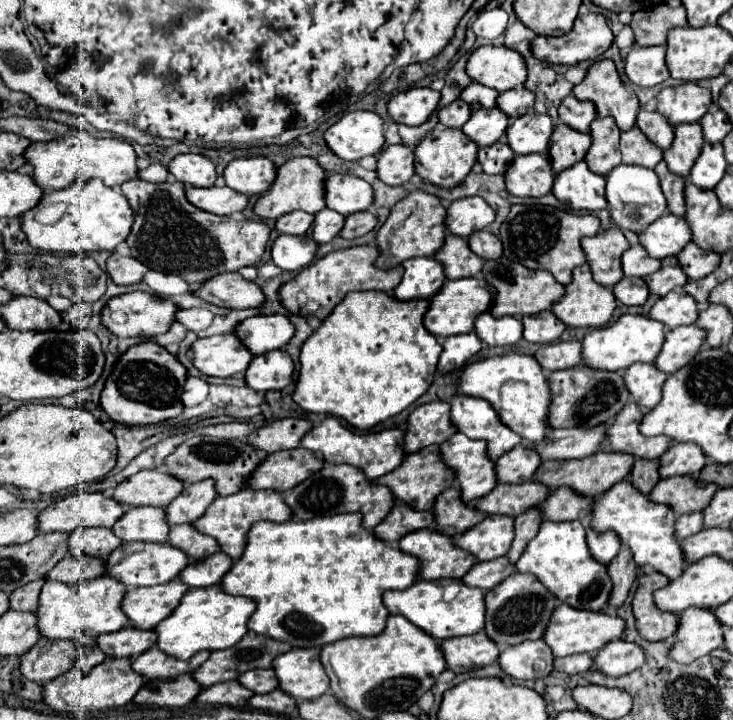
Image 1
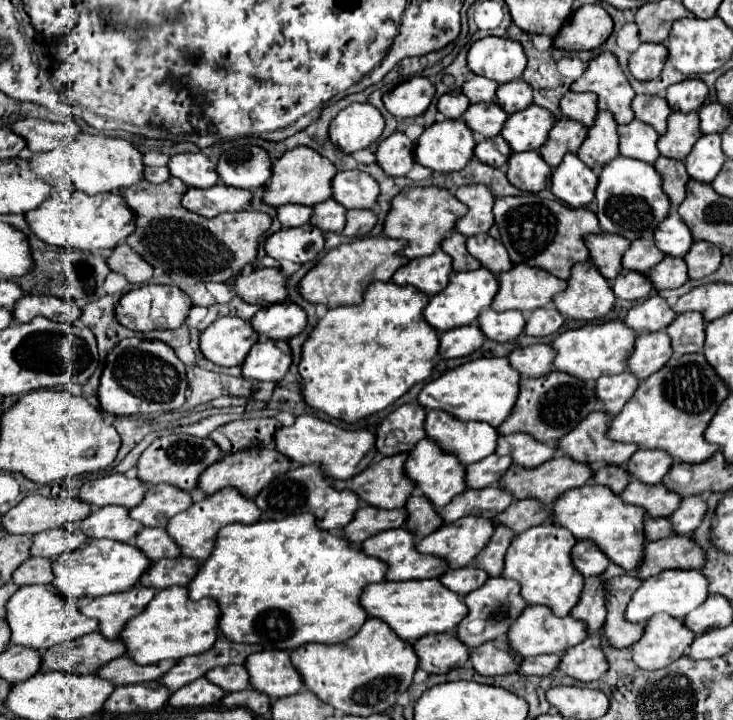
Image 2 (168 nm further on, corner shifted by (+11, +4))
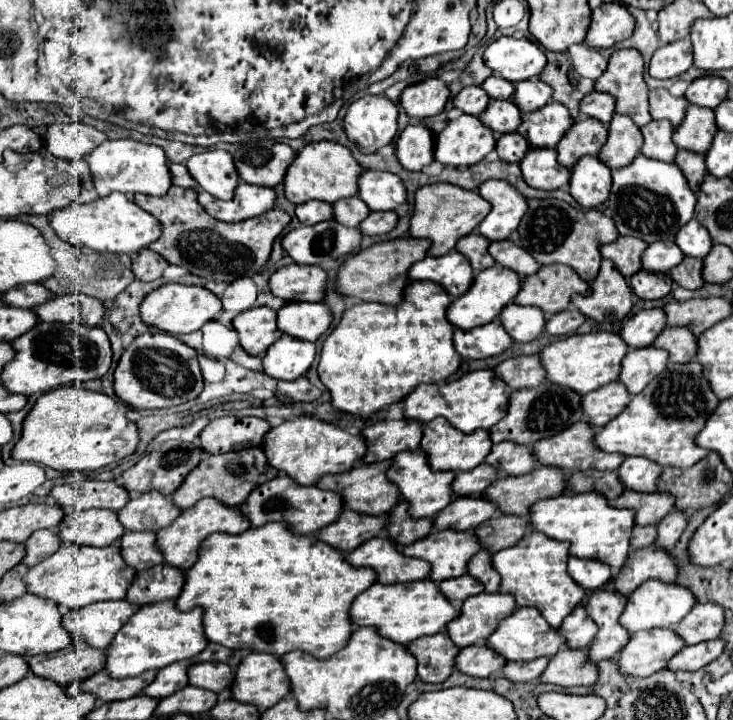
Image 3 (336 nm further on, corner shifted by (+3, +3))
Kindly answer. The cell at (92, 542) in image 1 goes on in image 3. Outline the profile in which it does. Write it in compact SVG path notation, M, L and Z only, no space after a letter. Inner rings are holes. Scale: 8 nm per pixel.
M40 529L40 531L34 531L26 539L24 547L26 547L26 555L24 555L22 563L32 567L32 565L44 561L46 557L50 557L52 553L56 553L60 547L60 541L58 541L54 529Z

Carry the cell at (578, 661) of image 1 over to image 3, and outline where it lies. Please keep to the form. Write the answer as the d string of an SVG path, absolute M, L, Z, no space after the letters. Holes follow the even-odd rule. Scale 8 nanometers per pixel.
M538 657L538 659L532 659L532 661L510 661L502 669L502 675L506 679L514 681L514 683L536 681L544 673L546 665L548 665L548 659L546 657Z

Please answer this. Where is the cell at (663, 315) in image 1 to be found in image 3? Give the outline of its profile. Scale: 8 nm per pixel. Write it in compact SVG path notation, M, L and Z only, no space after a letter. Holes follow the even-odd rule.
M644 309L626 321L618 335L630 345L630 349L642 349L650 347L664 327L666 315L662 309Z

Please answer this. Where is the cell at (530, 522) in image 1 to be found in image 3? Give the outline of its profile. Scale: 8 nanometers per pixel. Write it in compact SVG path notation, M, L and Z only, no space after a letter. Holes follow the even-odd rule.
M486 549L476 553L476 557L472 557L468 561L468 573L484 585L486 593L496 593L498 591L500 575L494 571L494 567L490 563L490 553Z

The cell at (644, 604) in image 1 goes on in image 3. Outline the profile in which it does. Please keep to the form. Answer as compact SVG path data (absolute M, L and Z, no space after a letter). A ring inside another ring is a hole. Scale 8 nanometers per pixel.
M608 589L594 591L584 601L586 613L598 625L598 633L588 647L588 661L590 663L600 663L602 659L614 659L620 653L620 649L628 643L630 635L618 623L618 617L624 609L624 603L626 603L626 597L622 597L614 591L608 591Z

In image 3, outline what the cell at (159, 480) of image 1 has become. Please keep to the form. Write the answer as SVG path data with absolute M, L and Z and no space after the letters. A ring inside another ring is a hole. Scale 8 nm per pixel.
M84 481L80 485L56 485L50 489L50 497L66 509L110 509L120 511L128 503L128 491L116 481Z

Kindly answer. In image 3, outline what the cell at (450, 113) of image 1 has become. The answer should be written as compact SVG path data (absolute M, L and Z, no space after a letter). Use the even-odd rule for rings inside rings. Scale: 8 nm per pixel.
M464 87L456 97L454 97L454 107L462 109L468 115L480 115L488 107L490 99L484 93L482 87Z

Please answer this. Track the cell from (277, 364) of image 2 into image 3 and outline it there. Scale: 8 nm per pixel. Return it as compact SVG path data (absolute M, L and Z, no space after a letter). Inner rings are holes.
M282 335L264 355L264 373L276 379L298 379L304 377L316 357L316 345L308 341Z

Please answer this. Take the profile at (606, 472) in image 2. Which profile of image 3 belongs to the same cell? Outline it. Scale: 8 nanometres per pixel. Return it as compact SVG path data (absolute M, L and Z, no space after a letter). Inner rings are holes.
M576 471L566 479L566 489L574 493L598 491L612 503L622 495L624 485L618 481L614 471Z

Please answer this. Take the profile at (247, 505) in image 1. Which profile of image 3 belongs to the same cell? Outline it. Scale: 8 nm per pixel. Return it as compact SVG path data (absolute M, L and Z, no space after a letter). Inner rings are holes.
M200 499L196 505L182 511L168 527L156 531L156 547L164 555L164 563L168 563L180 571L188 571L188 567L192 567L196 561L196 553L198 553L200 541L204 541L204 537L208 537L212 533L236 535L236 533L244 533L248 527L250 527L250 523L240 515L238 509L230 509L216 499Z

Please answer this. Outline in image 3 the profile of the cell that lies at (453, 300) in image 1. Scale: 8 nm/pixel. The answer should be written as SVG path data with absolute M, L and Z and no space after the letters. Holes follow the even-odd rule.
M502 265L484 269L476 275L468 293L464 293L462 297L452 301L452 305L448 309L448 321L458 329L474 329L474 327L486 325L486 323L494 321L500 315L500 311L518 295L520 285L522 285L522 277L518 273L512 273L512 269L504 269Z

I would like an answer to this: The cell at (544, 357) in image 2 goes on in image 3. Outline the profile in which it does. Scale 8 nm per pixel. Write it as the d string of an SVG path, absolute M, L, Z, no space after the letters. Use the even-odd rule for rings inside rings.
M538 355L534 357L512 357L496 365L494 375L508 385L508 389L524 389L524 387L536 387L544 381L544 369L538 361Z

